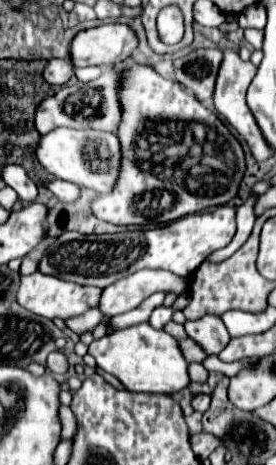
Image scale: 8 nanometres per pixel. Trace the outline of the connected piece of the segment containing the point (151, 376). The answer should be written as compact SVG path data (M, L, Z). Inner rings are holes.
M139 323L121 331L113 331L89 345L89 353L95 357L97 365L117 377L125 389L143 393L177 393L185 389L189 379L189 363L173 335L167 331L157 331L149 323Z

